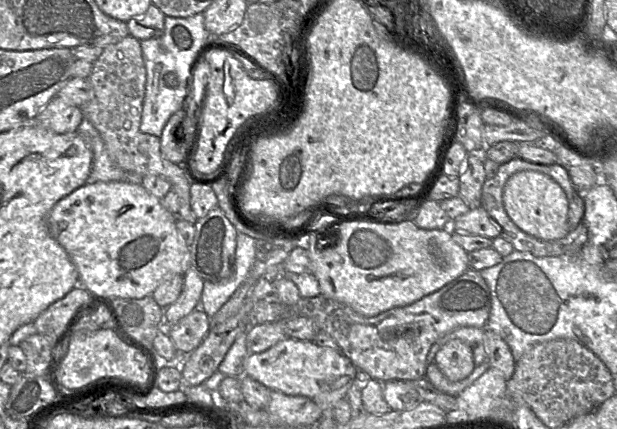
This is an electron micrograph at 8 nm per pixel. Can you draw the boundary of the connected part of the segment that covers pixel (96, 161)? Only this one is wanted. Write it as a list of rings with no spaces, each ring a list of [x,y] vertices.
[[[84,119],[77,132],[87,141],[93,153],[92,167],[86,181],[87,184],[99,181],[142,184],[143,177],[141,175],[118,167],[111,160],[100,134],[88,121]]]

